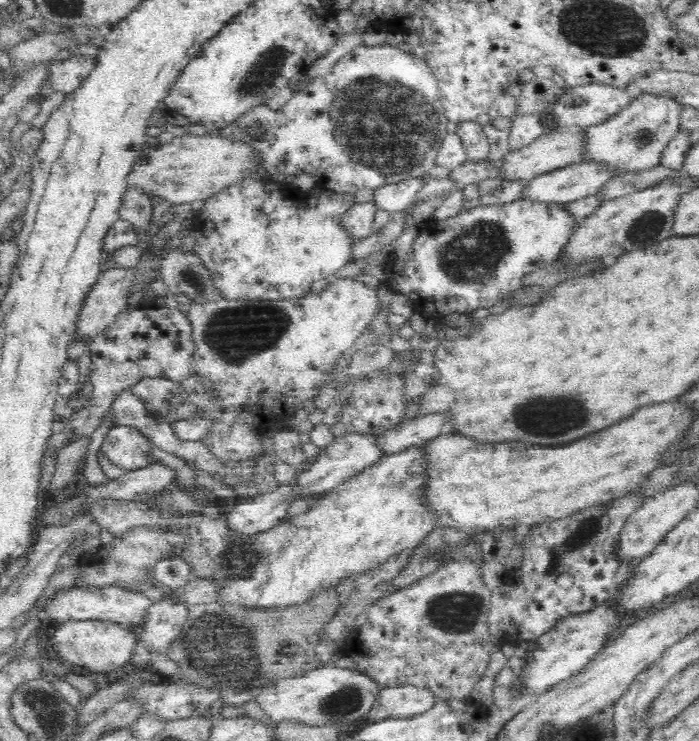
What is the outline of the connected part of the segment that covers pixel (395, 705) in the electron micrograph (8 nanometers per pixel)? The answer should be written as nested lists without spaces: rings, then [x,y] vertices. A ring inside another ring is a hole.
[[[412,685],[379,689],[378,702],[388,712],[388,718],[412,718],[434,706],[434,693],[430,689]]]

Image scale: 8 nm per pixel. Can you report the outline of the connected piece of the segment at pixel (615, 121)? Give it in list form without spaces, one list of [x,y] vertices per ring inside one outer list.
[[[638,93],[624,110],[613,114],[602,124],[585,127],[582,159],[600,163],[614,171],[615,175],[654,168],[660,165],[664,149],[680,131],[681,104],[674,99],[652,94]]]

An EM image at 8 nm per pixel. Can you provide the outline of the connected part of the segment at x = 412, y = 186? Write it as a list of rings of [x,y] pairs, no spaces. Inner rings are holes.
[[[422,178],[402,180],[396,184],[384,184],[371,192],[370,200],[376,208],[385,210],[389,215],[404,211],[411,203],[418,190],[422,188]]]

